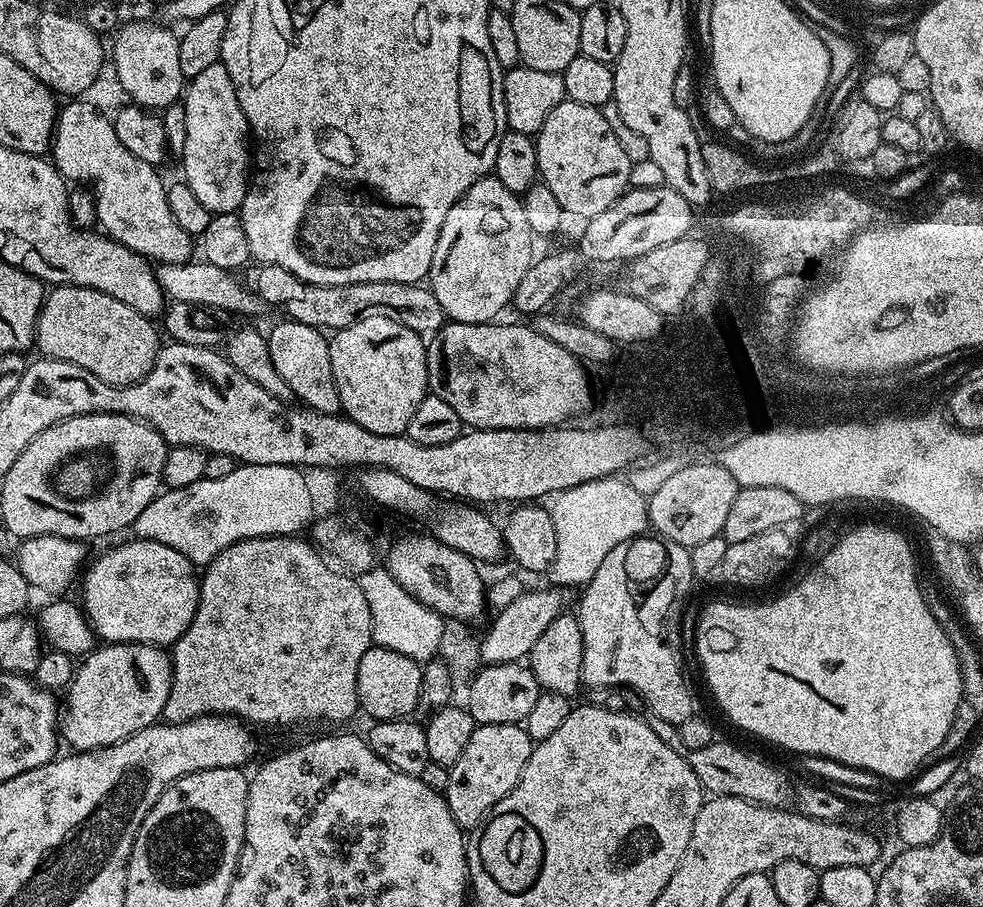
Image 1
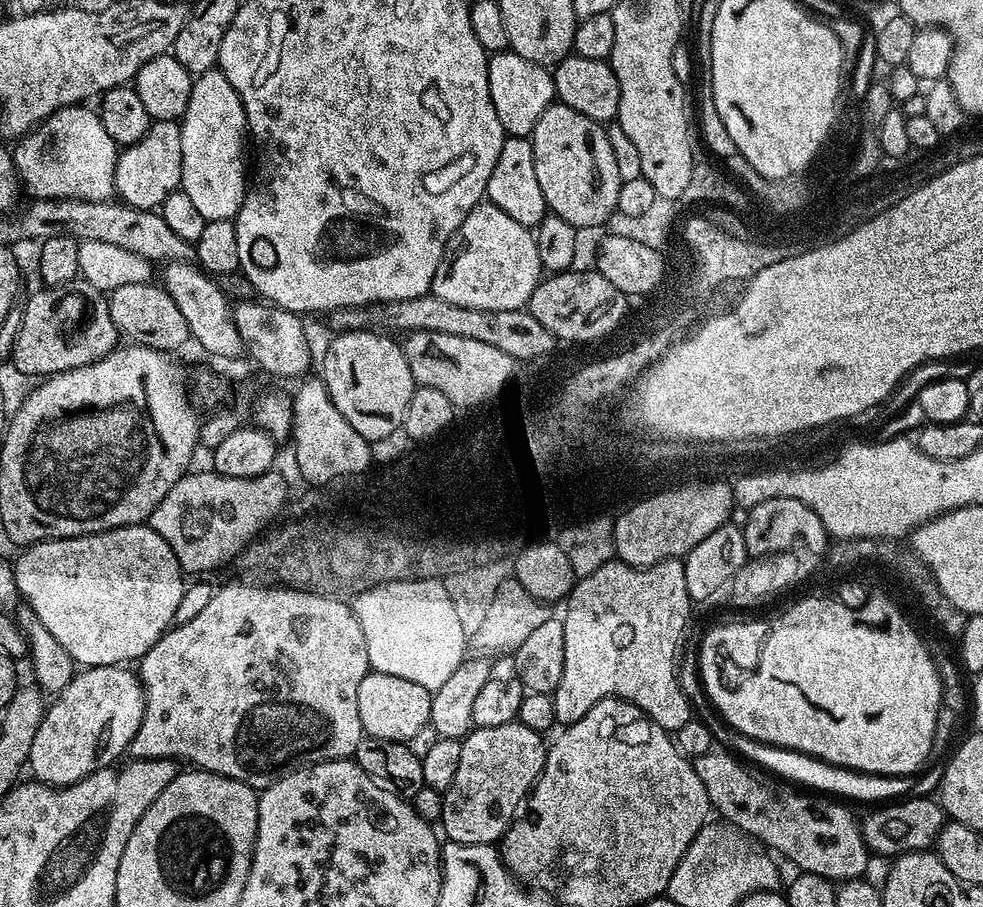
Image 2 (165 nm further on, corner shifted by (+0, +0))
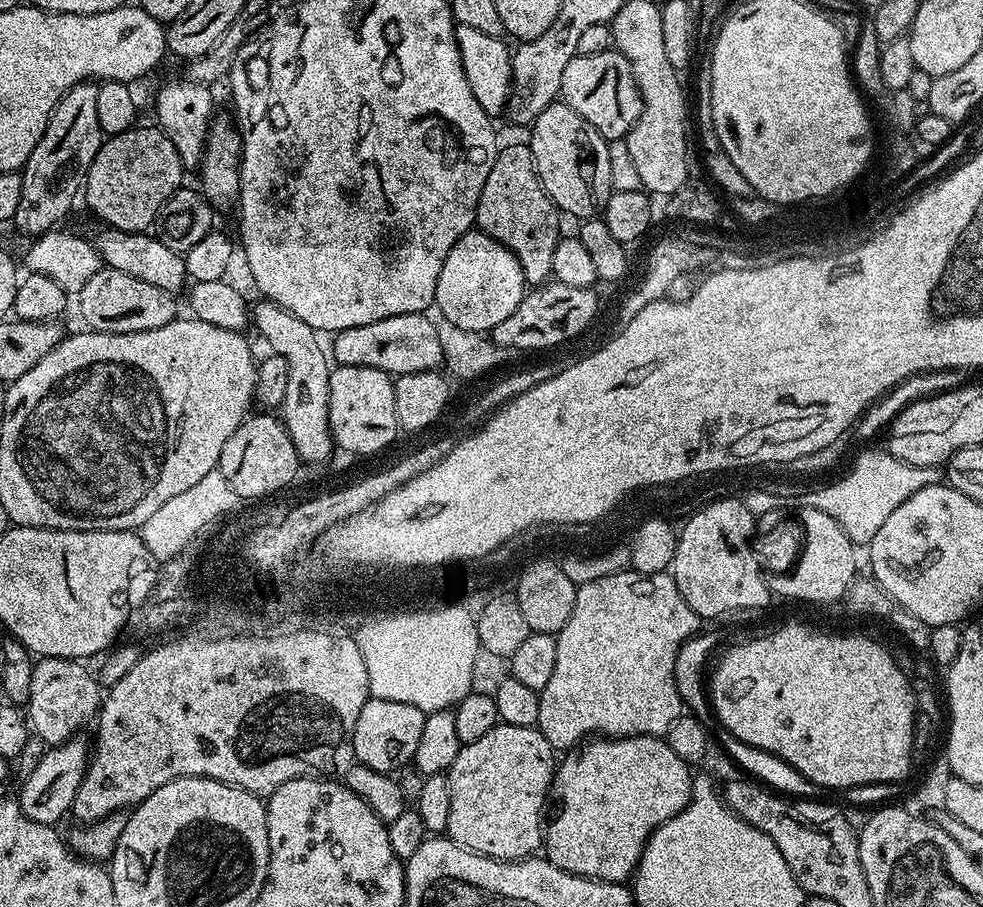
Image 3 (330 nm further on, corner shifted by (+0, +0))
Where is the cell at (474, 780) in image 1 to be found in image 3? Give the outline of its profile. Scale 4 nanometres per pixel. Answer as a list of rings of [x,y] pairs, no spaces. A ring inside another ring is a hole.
[[[499,723],[490,730],[490,734],[482,734],[478,742],[463,745],[458,758],[454,758],[446,773],[450,786],[447,839],[479,856],[489,856],[491,860],[527,860],[539,853],[546,831],[544,803],[550,800],[552,778],[556,775],[558,763],[557,757],[552,756],[555,756],[554,749],[537,727],[523,728]]]

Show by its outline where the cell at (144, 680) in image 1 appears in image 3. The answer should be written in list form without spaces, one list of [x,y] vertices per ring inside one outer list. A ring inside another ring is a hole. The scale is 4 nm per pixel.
[[[73,738],[59,746],[47,749],[48,753],[33,766],[20,788],[18,799],[20,808],[30,818],[39,824],[59,825],[59,820],[69,815],[74,798],[78,794],[78,786],[88,768],[90,759],[90,744],[81,738]]]

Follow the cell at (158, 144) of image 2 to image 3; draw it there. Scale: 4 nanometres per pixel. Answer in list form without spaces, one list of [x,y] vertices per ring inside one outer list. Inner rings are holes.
[[[133,126],[103,141],[82,187],[82,200],[109,228],[123,232],[148,232],[156,223],[160,207],[185,183],[186,169],[174,142],[159,127]]]

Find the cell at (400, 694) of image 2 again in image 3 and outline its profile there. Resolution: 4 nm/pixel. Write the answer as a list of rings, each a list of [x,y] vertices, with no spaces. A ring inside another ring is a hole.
[[[372,696],[362,706],[362,714],[358,714],[358,722],[354,726],[352,754],[355,763],[389,774],[404,768],[418,750],[425,715],[418,706],[410,706],[410,702],[390,702],[386,698]]]

